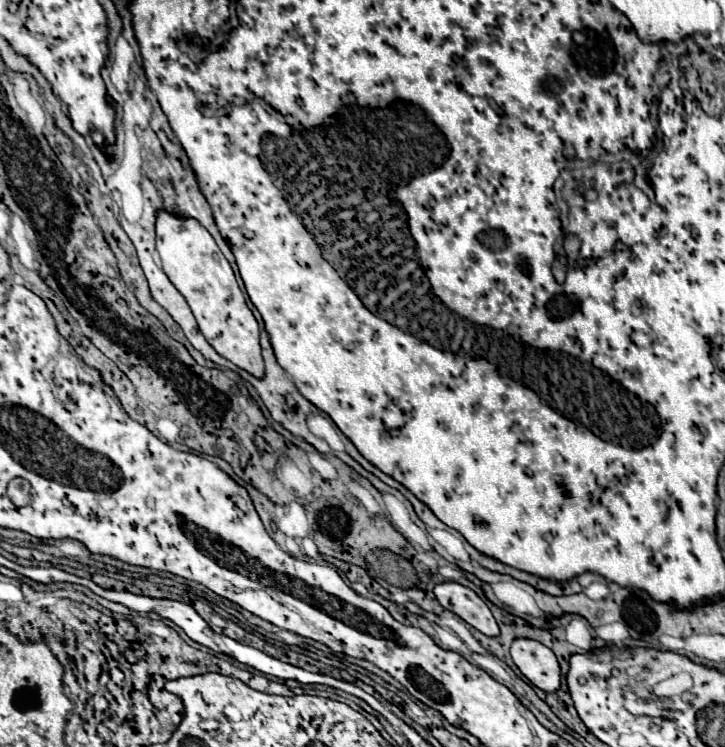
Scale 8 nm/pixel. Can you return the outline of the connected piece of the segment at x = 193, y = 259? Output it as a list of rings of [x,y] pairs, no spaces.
[[[162,211],[156,219],[156,251],[168,279],[186,297],[206,341],[216,349],[216,353],[232,361],[236,367],[248,371],[256,379],[262,379],[264,359],[260,353],[258,323],[246,307],[244,295],[232,275],[232,267],[212,235],[194,219],[182,219]]]

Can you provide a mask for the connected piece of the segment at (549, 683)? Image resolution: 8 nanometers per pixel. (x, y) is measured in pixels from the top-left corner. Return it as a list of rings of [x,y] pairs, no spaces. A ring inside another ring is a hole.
[[[519,638],[512,643],[512,661],[522,671],[522,675],[546,693],[560,689],[560,665],[556,655],[532,639]]]

